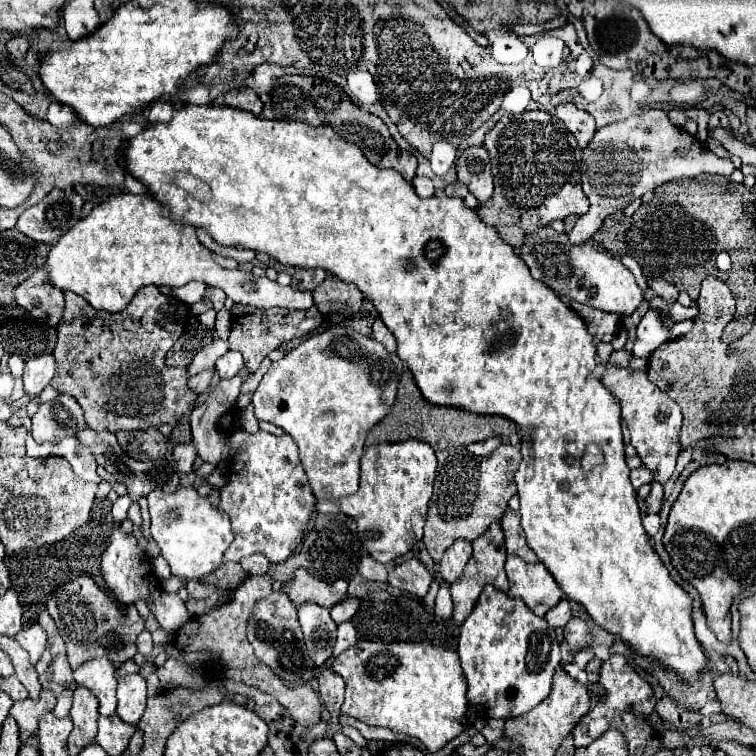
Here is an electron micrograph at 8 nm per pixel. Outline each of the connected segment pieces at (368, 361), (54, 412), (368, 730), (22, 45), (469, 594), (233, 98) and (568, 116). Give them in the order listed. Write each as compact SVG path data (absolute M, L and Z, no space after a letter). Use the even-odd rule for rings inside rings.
M331 327L307 337L297 349L275 361L263 375L253 393L255 417L281 427L299 447L299 457L309 485L317 499L339 499L359 489L359 459L365 445L365 433L379 423L391 409L399 383L399 357L387 353L373 337L365 337L349 327Z
M59 395L53 401L41 403L31 421L33 421L33 439L37 443L59 441L85 429L83 409L71 395Z
M343 714L340 715L339 722L342 726L350 725L358 729L367 741L385 740L390 742L407 742L418 747L424 754L429 753L418 739L406 734L394 733L387 728L371 727L355 718Z
M15 35L15 37L11 37L7 41L7 49L9 49L11 57L21 59L27 53L27 49L29 49L29 41L25 37L21 37L21 35Z
M495 521L495 523L491 523L491 527L489 527L479 539L473 541L473 555L471 555L469 563L465 565L461 579L451 585L451 597L453 597L453 607L455 607L455 609L453 609L453 619L457 621L457 625L461 625L461 623L467 619L467 615L469 615L471 609L475 607L475 601L477 601L477 597L481 595L481 591L483 591L485 585L491 583L491 585L497 587L499 591L505 591L505 593L509 591L507 575L505 575L505 569L503 569L505 557L507 557L505 537L503 537L503 531L501 531L499 521Z
M241 87L241 89L231 89L225 95L225 105L235 107L235 109L245 109L251 111L253 115L261 115L263 103L257 97L257 93L251 87Z
M561 103L555 107L555 117L561 119L567 129L575 135L577 143L581 149L585 149L589 145L589 141L593 139L597 127L595 127L595 119L583 111L583 109L577 109L575 103Z

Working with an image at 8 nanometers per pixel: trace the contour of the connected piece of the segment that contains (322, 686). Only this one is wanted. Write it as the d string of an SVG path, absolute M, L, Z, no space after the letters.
M325 669L325 671L321 671L317 681L319 681L319 695L321 695L325 707L331 713L339 711L339 707L343 705L343 693L345 693L345 683L343 683L341 675L333 673L331 669Z

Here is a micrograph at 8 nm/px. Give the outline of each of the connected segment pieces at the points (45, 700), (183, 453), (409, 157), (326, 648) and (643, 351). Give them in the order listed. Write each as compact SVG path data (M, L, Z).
M49 689L41 691L41 697L37 701L33 699L23 699L19 703L13 703L11 715L15 717L19 725L19 737L25 741L29 735L37 731L37 721L45 711L51 711L55 707L55 695Z
M181 443L181 445L175 445L173 449L173 459L181 473L189 473L193 469L195 457L197 457L197 451L193 443Z
M397 149L397 151L389 151L381 161L379 167L391 167L397 169L409 183L415 177L415 169L417 169L417 157L411 151L405 149Z
M315 603L299 605L299 623L305 635L305 645L309 657L315 661L317 667L325 665L331 659L333 645L335 645L335 621L329 615L329 609Z
M649 309L647 315L637 325L637 341L633 347L635 357L649 357L651 351L661 347L669 339L669 329L661 325L659 309Z

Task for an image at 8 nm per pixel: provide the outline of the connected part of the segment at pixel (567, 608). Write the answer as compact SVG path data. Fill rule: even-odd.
M565 597L545 615L545 619L551 627L565 627L571 617L573 617L573 609Z

